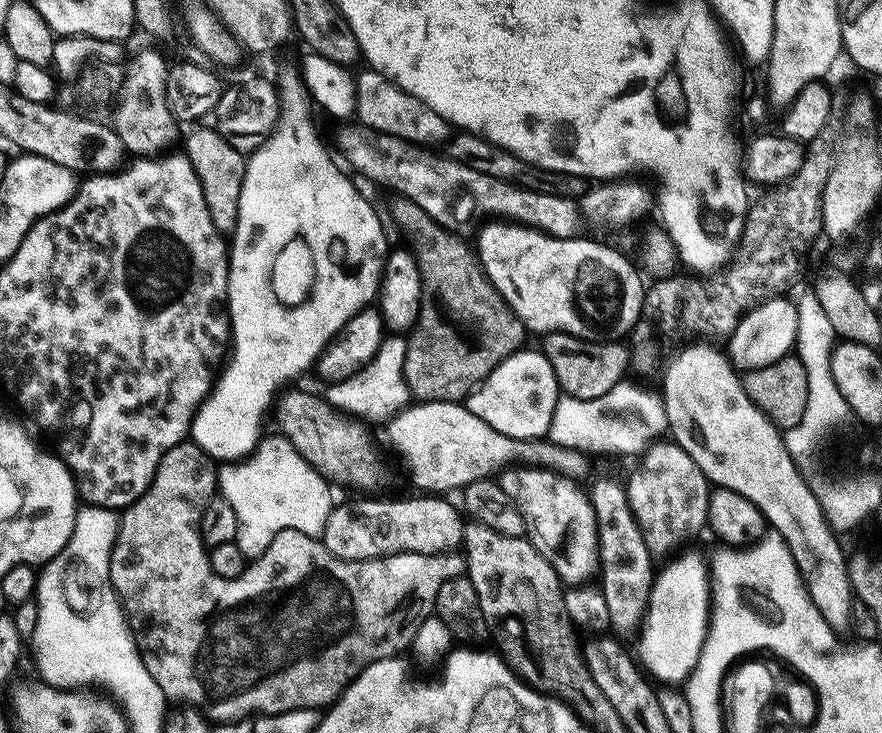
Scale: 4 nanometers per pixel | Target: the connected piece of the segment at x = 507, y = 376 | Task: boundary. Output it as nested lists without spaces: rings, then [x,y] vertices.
[[[521,350],[507,356],[475,392],[468,393],[466,406],[494,430],[515,440],[536,442],[547,437],[556,403],[560,401],[562,393],[543,351],[528,351]]]

